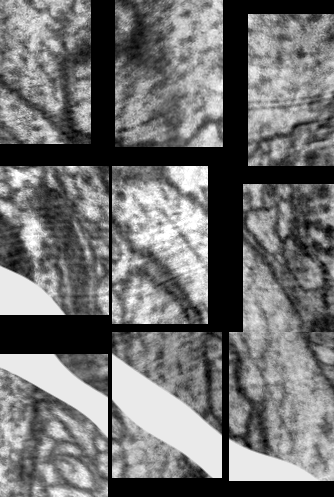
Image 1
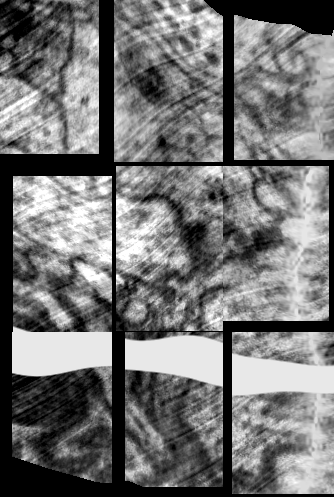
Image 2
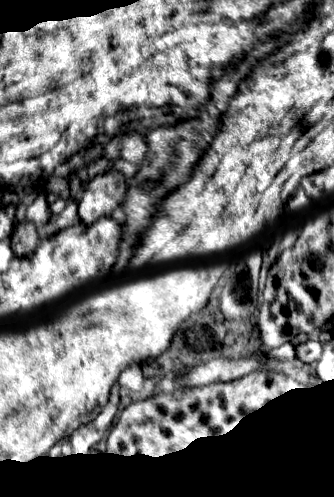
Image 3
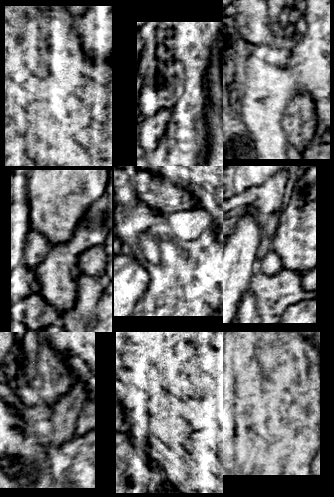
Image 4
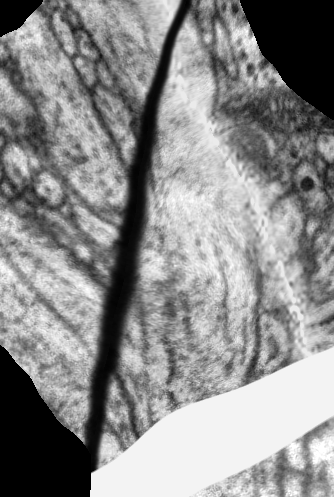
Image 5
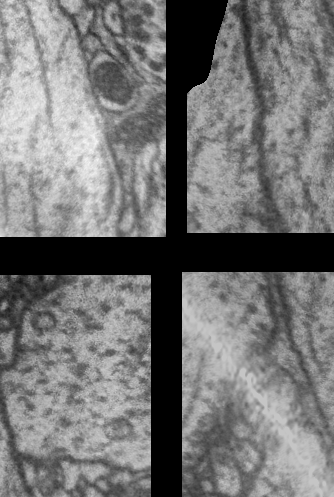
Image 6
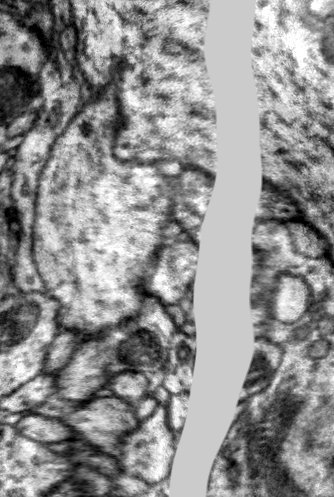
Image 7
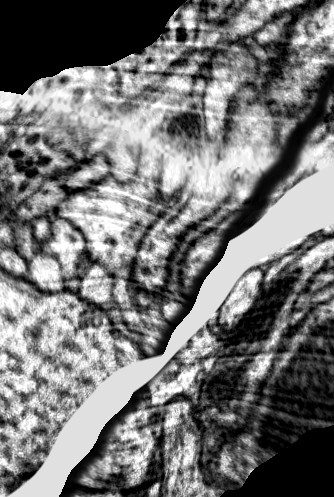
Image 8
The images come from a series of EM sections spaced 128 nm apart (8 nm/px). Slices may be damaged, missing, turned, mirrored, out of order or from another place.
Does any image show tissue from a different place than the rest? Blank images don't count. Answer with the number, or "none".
none

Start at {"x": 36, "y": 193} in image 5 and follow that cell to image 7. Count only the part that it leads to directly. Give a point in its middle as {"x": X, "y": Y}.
{"x": 131, "y": 386}

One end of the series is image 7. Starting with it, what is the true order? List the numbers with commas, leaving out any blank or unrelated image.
7, 4, 2, 8, 1, 3, 6, 5

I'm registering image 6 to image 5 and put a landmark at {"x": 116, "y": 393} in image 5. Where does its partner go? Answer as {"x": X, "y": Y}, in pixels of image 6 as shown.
{"x": 263, "y": 214}

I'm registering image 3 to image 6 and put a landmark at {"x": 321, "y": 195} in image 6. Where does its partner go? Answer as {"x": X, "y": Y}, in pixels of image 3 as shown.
{"x": 263, "y": 128}

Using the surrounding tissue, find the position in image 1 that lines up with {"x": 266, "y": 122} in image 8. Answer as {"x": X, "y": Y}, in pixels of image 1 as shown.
{"x": 278, "y": 372}

